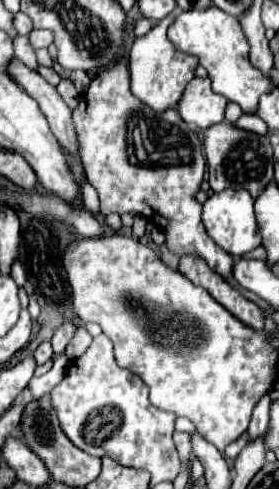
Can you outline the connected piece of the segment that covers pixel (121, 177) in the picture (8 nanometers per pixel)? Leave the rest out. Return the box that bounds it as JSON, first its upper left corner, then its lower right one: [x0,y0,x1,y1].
[73,62,235,278]

